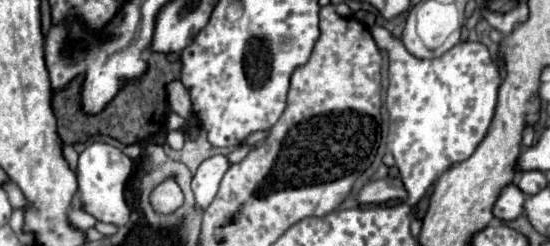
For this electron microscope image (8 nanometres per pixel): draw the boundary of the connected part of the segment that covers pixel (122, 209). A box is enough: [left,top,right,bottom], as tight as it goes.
[77,142,135,226]

